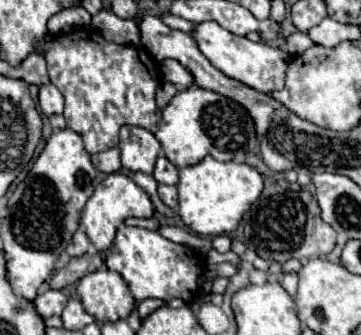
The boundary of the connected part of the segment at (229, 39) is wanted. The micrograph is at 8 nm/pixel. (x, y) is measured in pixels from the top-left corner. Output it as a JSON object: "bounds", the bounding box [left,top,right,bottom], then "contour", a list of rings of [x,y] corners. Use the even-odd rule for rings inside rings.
{"bounds":[193,23,289,93],"contour":[[[199,23],[193,31],[193,37],[201,49],[201,53],[225,75],[261,91],[261,93],[273,93],[283,89],[285,85],[285,73],[289,67],[289,53],[281,51],[279,47],[271,47],[263,41],[249,41],[247,37],[237,37],[225,29],[221,29],[217,23]]]}

